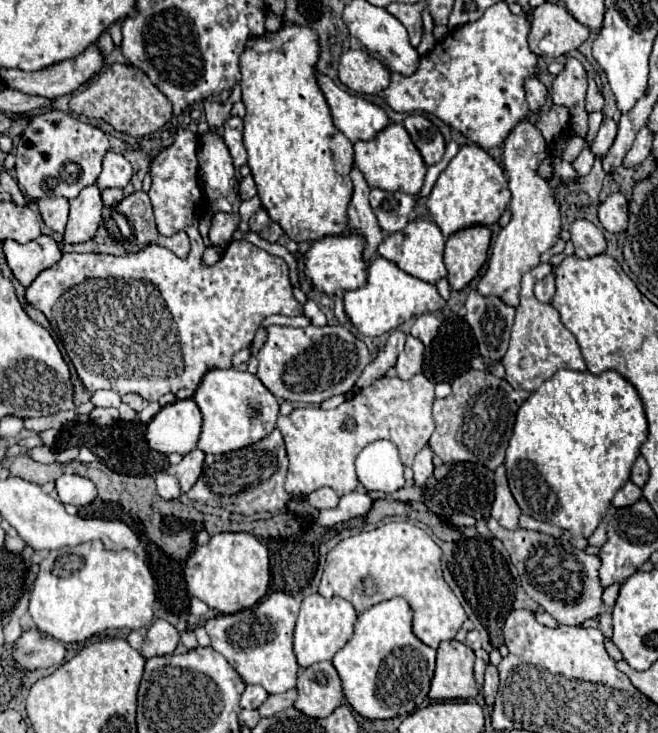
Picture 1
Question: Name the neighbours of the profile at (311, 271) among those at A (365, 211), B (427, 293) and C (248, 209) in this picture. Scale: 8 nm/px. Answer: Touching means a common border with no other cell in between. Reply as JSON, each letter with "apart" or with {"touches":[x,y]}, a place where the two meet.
{"A":{"touches":[364,246]},"B":{"touches":[364,284]},"C":"apart"}

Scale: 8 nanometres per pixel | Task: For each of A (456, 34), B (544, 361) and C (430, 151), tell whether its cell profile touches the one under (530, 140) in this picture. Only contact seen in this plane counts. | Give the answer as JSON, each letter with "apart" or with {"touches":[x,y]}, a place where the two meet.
{"A":{"touches":[511,129]},"B":{"touches":[521,281]},"C":"apart"}

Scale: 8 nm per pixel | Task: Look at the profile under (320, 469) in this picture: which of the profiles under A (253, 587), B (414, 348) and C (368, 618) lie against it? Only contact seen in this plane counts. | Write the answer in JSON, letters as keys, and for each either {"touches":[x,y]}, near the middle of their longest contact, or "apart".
{"A":"apart","B":{"touches":[407,379]},"C":"apart"}

